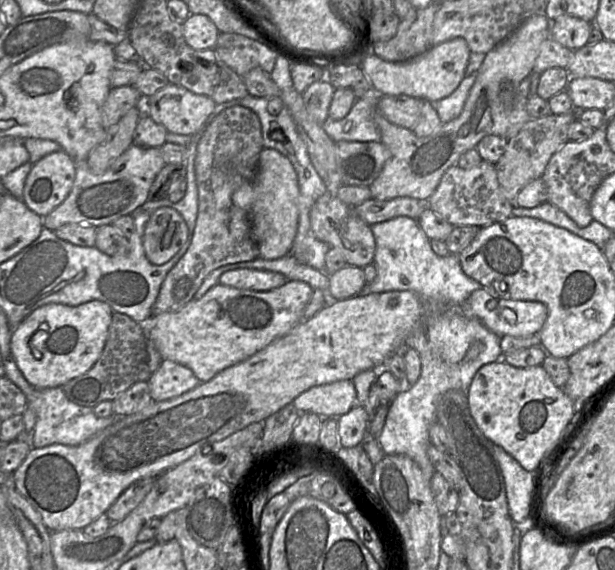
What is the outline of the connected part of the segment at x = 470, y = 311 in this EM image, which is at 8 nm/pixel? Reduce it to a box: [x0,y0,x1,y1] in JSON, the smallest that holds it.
[460,288,548,337]

